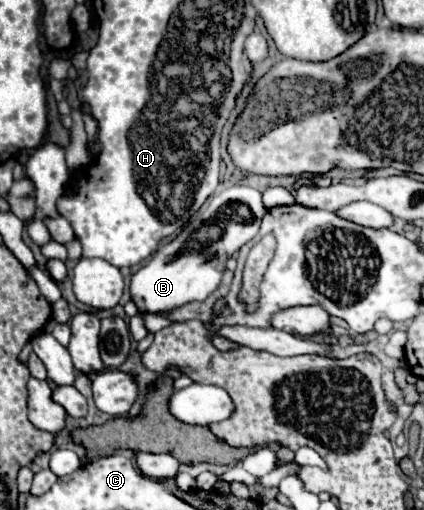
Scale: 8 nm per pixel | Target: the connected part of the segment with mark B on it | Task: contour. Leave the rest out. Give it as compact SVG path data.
M234 185L214 195L206 209L200 209L182 233L170 243L162 245L134 275L130 281L130 297L140 315L162 313L192 303L204 301L214 293L226 271L228 255L236 253L244 243L254 239L266 209L260 193L246 185Z

